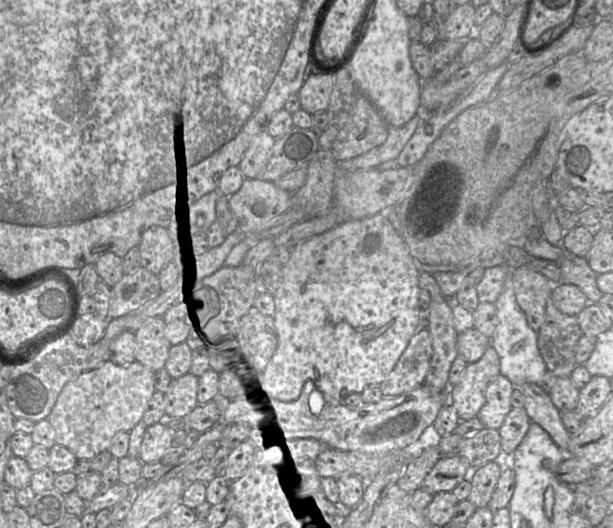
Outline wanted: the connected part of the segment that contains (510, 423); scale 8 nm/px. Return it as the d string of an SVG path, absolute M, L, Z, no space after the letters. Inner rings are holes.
M524 408L511 409L498 429L503 458L509 458L513 454L527 434L531 423Z

